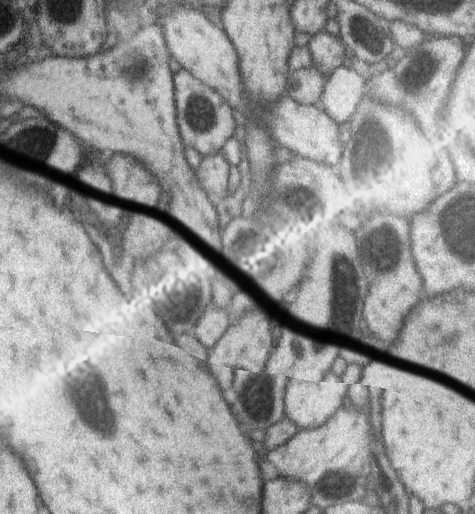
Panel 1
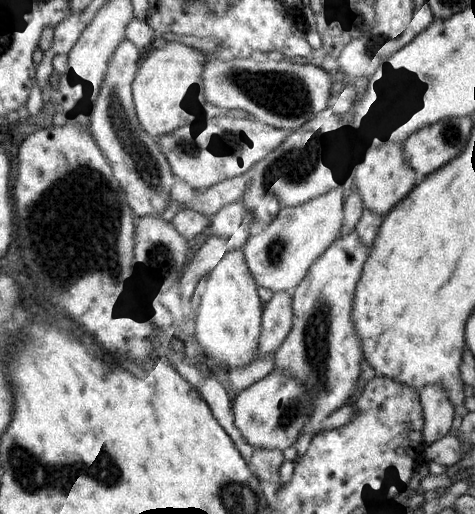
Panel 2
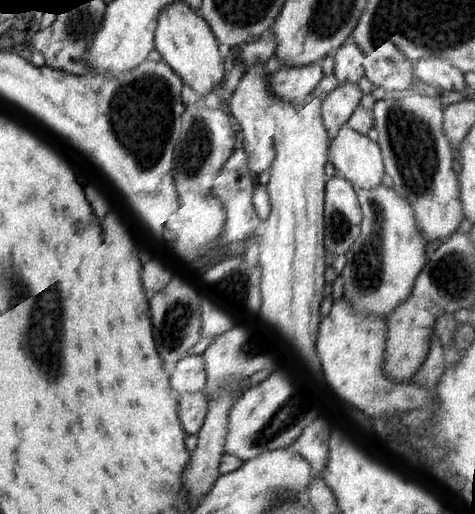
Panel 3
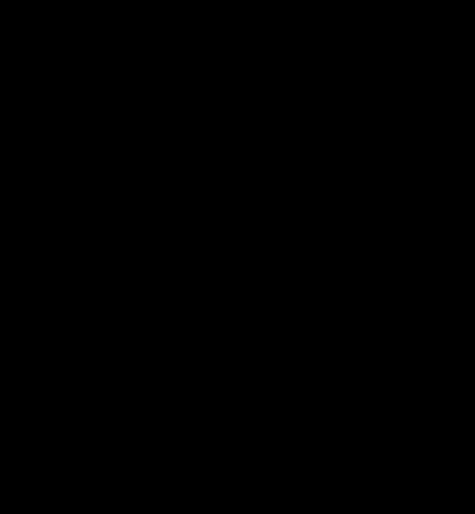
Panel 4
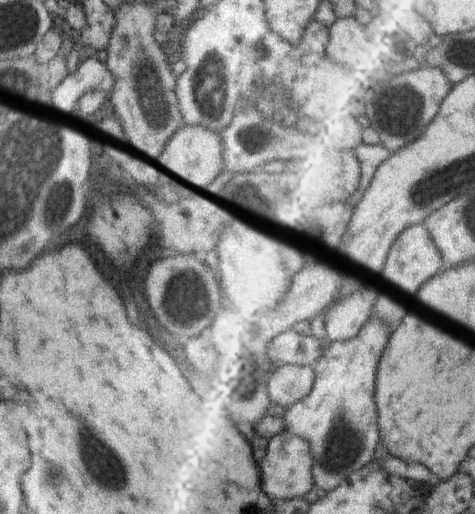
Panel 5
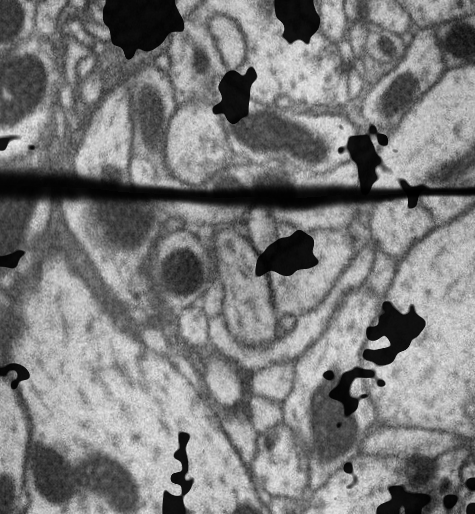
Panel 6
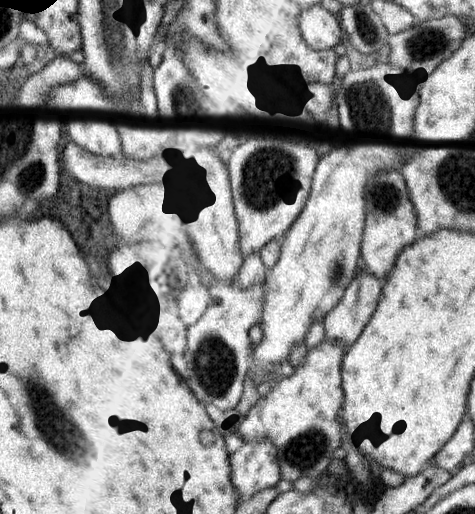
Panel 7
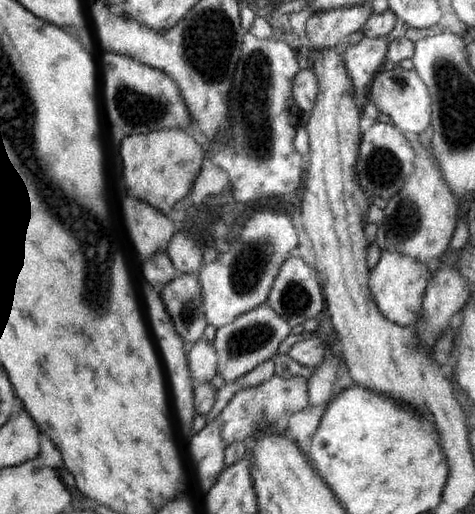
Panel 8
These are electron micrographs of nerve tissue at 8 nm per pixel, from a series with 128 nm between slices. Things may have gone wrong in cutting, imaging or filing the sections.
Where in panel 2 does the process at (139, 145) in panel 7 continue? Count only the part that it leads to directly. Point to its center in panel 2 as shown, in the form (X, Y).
(167, 92)

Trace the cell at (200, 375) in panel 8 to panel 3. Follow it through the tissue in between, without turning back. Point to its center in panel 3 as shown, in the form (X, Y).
(189, 377)

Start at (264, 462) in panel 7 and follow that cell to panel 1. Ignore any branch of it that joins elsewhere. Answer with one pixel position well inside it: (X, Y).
(285, 502)

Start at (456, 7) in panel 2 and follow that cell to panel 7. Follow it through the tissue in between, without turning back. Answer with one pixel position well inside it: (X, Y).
(421, 49)

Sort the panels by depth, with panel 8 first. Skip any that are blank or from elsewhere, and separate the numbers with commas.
8, 3, 1, 7, 5, 6, 2

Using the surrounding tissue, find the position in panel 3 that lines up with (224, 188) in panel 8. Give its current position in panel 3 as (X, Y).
(188, 251)

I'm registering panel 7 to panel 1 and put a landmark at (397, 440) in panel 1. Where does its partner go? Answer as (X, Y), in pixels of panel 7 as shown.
(352, 421)

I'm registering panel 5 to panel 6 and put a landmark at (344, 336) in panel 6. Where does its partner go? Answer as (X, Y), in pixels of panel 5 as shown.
(366, 332)

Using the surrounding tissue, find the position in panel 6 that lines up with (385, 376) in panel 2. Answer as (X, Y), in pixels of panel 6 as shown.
(404, 405)

